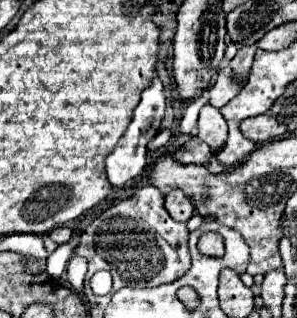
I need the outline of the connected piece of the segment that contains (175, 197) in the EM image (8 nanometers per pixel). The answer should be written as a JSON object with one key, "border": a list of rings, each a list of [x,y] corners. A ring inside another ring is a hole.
{"border":[[[174,188],[168,196],[166,196],[166,210],[170,212],[170,216],[178,222],[186,222],[192,214],[194,214],[194,204],[190,202],[190,198],[186,198],[186,194],[182,194],[182,190]]]}

